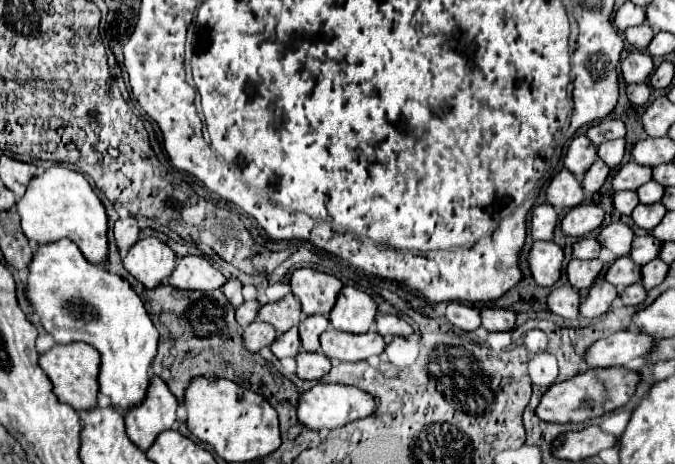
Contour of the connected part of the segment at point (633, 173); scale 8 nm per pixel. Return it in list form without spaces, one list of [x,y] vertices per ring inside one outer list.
[[[629,161],[627,165],[623,165],[619,169],[619,173],[615,173],[613,189],[615,191],[623,191],[623,189],[635,191],[635,189],[639,189],[641,185],[645,185],[651,179],[653,179],[653,167]]]

